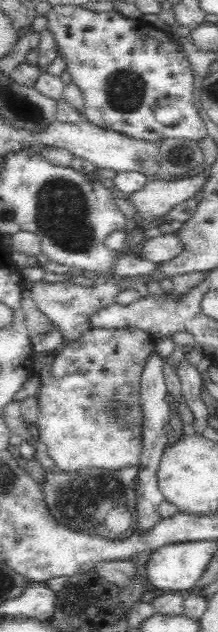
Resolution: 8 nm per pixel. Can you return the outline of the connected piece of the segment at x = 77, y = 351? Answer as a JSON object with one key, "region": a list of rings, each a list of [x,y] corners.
{"region":[[[89,329],[81,335],[76,341],[70,341],[58,353],[55,353],[54,360],[49,361],[38,371],[41,377],[41,384],[38,393],[35,395],[38,402],[38,417],[36,427],[39,430],[38,439],[47,445],[47,452],[54,460],[57,470],[63,470],[67,473],[96,467],[98,469],[122,469],[122,467],[137,466],[140,461],[140,449],[142,449],[142,419],[139,404],[139,387],[141,386],[141,377],[148,359],[156,352],[156,337],[151,336],[140,329]]]}

